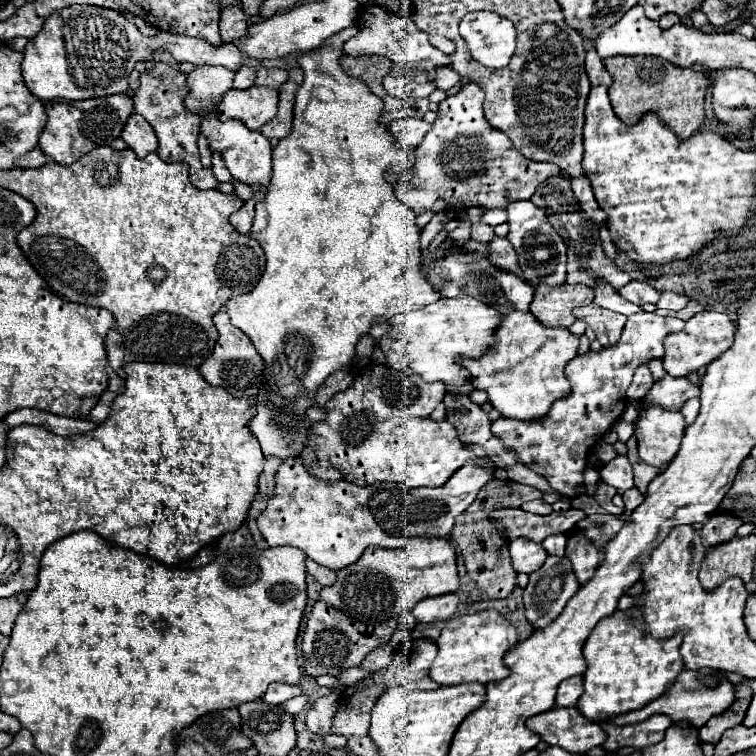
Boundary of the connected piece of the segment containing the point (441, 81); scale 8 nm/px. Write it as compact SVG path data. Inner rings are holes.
M437 68L437 88L441 88L441 90L447 92L459 80L461 80L461 76L457 76L457 72L453 68Z

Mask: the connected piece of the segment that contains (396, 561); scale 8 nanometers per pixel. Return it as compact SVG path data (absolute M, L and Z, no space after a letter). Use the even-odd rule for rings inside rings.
M410 537L409 546L395 548L395 550L383 550L377 546L369 546L363 556L353 564L337 572L337 582L333 586L327 586L321 590L321 600L331 604L333 608L341 610L353 620L361 622L383 622L389 618L399 618L403 612L413 610L419 600L431 598L431 596L443 596L453 594L459 590L459 576L457 576L457 564L455 564L455 548L447 538L438 537Z

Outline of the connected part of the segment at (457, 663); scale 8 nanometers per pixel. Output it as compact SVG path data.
M497 610L455 616L447 620L441 630L437 640L439 654L431 666L429 676L441 686L455 686L463 682L489 684L493 680L503 680L509 676L509 670L503 664L503 656L507 648L513 648L513 644L519 644L517 630Z

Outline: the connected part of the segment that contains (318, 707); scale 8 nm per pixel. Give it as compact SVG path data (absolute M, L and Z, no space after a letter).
M331 692L323 698L319 698L311 710L307 712L307 728L313 732L313 734L319 734L319 736L329 736L331 734L331 728L333 728L333 718L335 718L335 712L337 712L337 694Z

